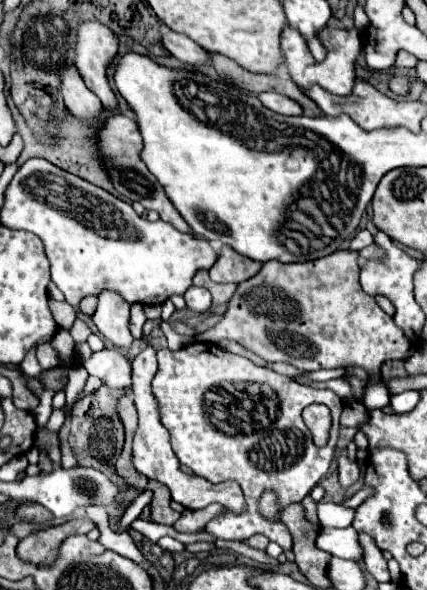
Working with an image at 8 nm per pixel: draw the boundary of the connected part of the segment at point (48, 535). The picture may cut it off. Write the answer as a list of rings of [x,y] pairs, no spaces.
[[[67,520],[59,526],[41,530],[27,538],[23,538],[17,546],[17,554],[21,560],[37,564],[37,566],[47,566],[53,564],[53,560],[57,558],[57,552],[61,548],[61,544],[75,534],[87,534],[89,530],[93,530],[95,524],[89,520]]]

